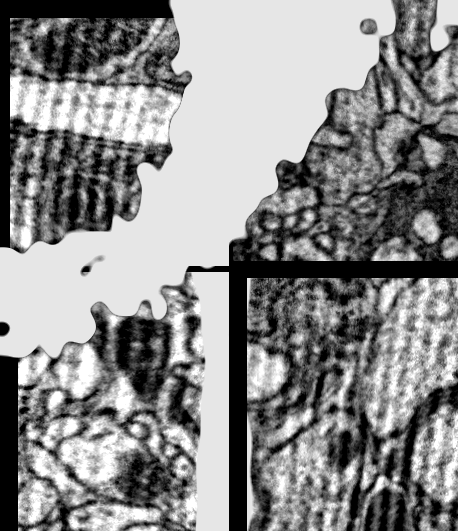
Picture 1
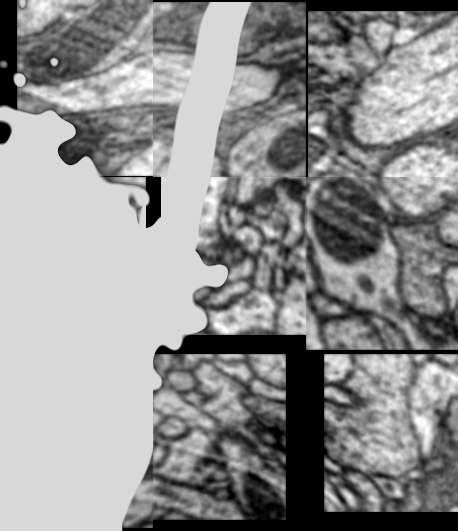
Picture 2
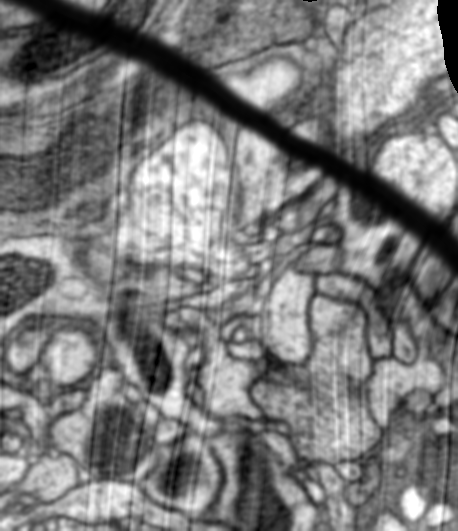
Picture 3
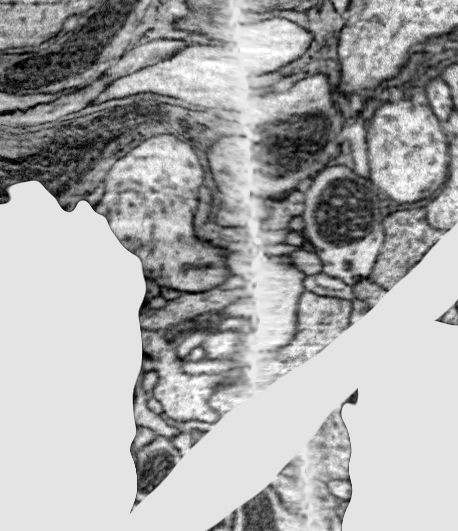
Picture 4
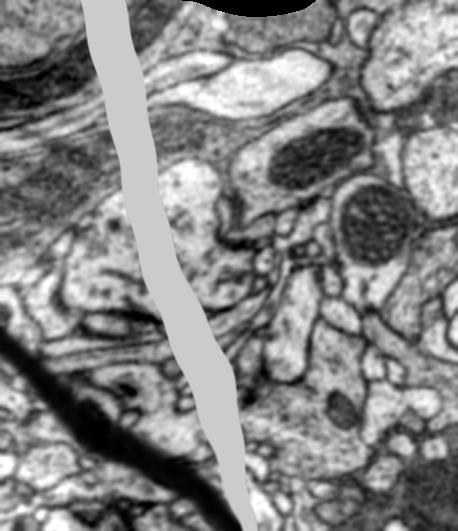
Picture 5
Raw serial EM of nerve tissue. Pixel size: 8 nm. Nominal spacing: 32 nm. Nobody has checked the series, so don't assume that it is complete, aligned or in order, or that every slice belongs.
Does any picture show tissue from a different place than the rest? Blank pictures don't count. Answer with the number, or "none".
none

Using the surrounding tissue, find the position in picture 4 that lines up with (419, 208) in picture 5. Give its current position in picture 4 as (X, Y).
(382, 194)

